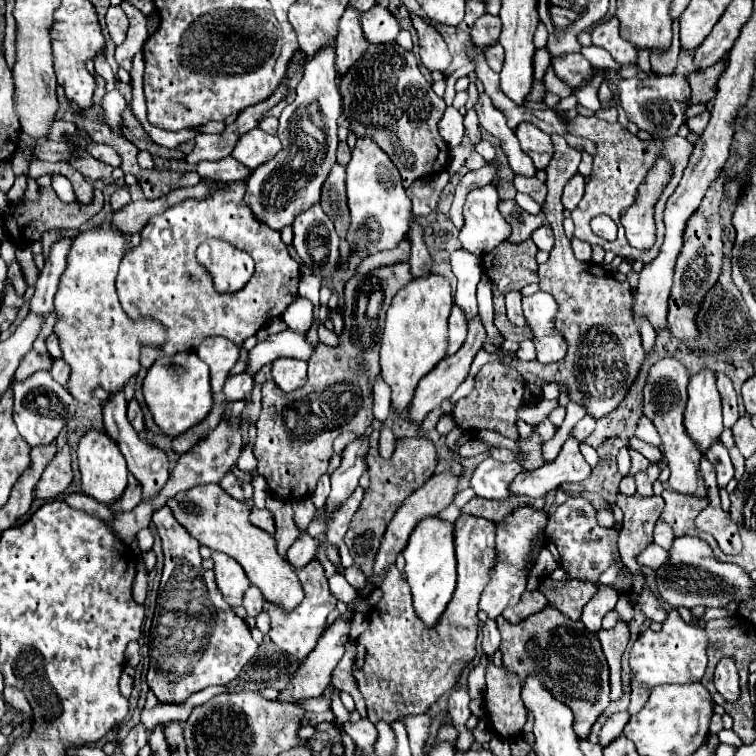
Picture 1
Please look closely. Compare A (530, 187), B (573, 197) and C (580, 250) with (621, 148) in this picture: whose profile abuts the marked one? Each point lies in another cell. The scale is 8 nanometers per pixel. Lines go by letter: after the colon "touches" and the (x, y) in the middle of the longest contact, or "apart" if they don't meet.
A: apart
B: touches (580, 200)
C: touches (583, 240)

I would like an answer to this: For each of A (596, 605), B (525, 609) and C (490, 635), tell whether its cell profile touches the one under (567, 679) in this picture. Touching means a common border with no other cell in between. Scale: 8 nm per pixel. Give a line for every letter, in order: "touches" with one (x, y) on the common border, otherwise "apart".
A: touches (586, 627)
B: touches (524, 618)
C: touches (499, 630)

